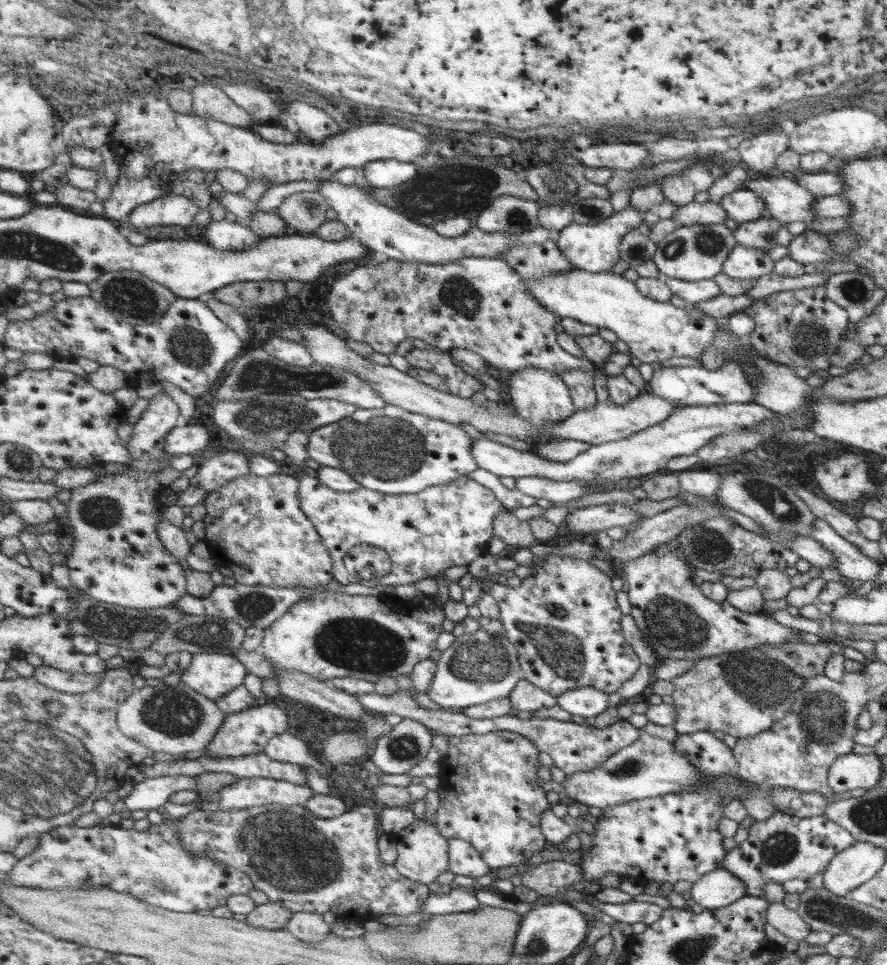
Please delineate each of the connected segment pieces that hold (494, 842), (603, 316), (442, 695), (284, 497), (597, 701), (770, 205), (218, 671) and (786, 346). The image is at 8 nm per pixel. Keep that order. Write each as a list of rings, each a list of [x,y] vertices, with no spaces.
[[[512,731],[450,738],[449,752],[439,776],[442,781],[439,793],[440,796],[444,794],[446,800],[442,800],[438,808],[438,830],[450,841],[462,839],[474,844],[493,870],[525,865],[545,850],[550,842],[543,831],[543,816],[551,810],[554,797],[540,784],[540,768],[543,766],[540,752],[530,737]]]
[[[584,270],[562,272],[544,280],[527,280],[527,288],[546,309],[561,318],[575,318],[584,324],[614,330],[627,343],[634,357],[642,363],[664,363],[674,356],[690,356],[700,360],[712,339],[719,334],[719,320],[700,313],[694,306],[676,308],[670,302],[653,300],[640,292],[639,285],[622,275],[592,273]]]
[[[482,628],[476,634],[459,636],[454,646],[443,651],[438,666],[428,696],[442,709],[448,710],[469,708],[511,697],[518,683],[526,676],[519,650],[507,635],[492,634]]]
[[[252,473],[248,476],[242,476],[242,478],[236,478],[232,482],[224,485],[222,490],[213,492],[208,495],[206,499],[206,507],[208,514],[203,520],[207,527],[207,536],[204,540],[210,544],[212,548],[212,554],[218,561],[218,565],[223,565],[233,570],[235,578],[238,583],[249,585],[266,585],[271,587],[320,587],[326,586],[335,579],[335,560],[332,558],[332,554],[329,551],[327,545],[324,544],[323,536],[320,534],[317,526],[312,522],[311,518],[307,516],[307,513],[303,510],[303,495],[300,490],[300,480],[294,476],[290,476],[286,473],[274,474],[274,476],[260,476],[259,474]]]
[[[599,688],[569,690],[558,697],[559,706],[568,713],[587,718],[600,718],[610,709],[610,696]]]
[[[781,175],[742,181],[744,189],[752,190],[763,198],[768,216],[774,217],[783,226],[792,221],[802,221],[809,228],[814,221],[814,199],[808,190],[802,188],[796,180]]]
[[[208,652],[195,655],[190,668],[182,673],[182,681],[217,701],[245,684],[249,674],[238,656]]]
[[[820,285],[776,292],[762,299],[754,299],[743,314],[756,324],[748,336],[750,348],[756,348],[756,352],[768,357],[772,363],[792,370],[811,368],[812,372],[821,373],[831,368],[830,356],[836,354],[845,340],[846,326],[852,321],[844,308],[825,296],[825,289]]]

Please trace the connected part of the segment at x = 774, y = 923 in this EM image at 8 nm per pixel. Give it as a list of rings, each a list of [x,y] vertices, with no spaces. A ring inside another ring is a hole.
[[[770,903],[768,911],[766,911],[766,923],[772,928],[776,928],[778,932],[788,936],[789,940],[804,941],[811,928],[800,918],[799,914],[792,910],[784,903]]]

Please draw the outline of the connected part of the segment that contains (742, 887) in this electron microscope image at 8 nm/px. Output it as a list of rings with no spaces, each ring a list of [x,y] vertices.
[[[723,866],[708,872],[691,890],[697,909],[727,907],[748,894],[748,886],[734,873]]]

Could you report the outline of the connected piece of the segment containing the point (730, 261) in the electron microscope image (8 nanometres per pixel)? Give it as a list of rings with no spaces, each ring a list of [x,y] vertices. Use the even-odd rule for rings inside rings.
[[[738,244],[723,264],[722,273],[732,279],[752,282],[773,273],[774,268],[775,262],[770,258],[769,250],[746,248]]]

